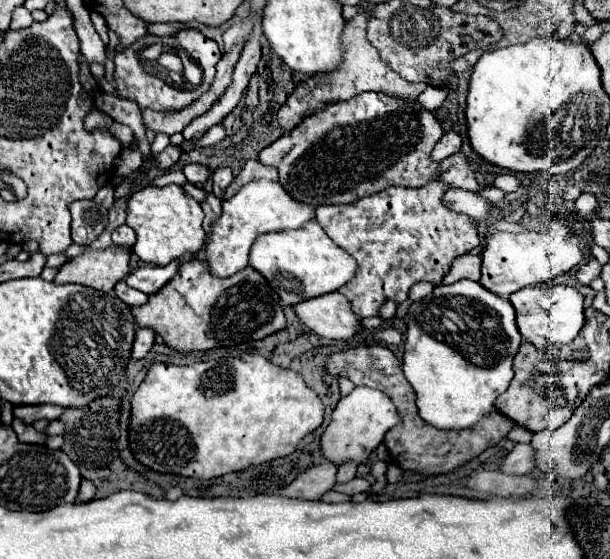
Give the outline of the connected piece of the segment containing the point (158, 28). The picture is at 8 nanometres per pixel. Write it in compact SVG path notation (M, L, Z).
M149 23L147 25L147 31L153 35L159 35L159 37L173 35L177 29L183 29L183 25L179 25L179 23Z

